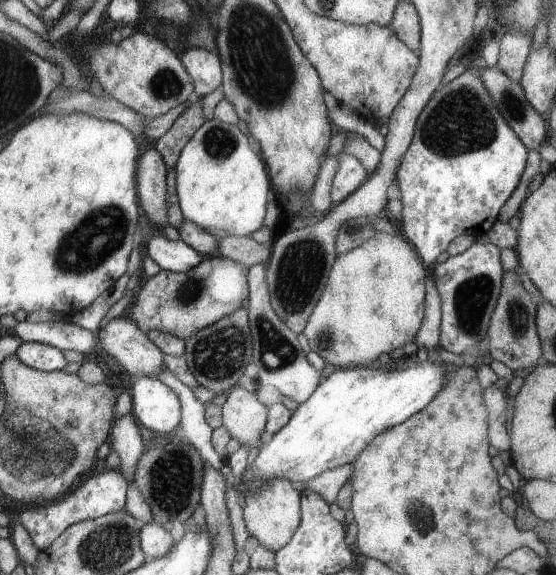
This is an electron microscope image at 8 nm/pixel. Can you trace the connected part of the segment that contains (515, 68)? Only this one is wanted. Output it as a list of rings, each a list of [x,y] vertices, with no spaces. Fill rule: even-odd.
[[[521,32],[505,33],[499,40],[499,60],[496,67],[515,82],[522,79],[532,40],[532,36]]]

